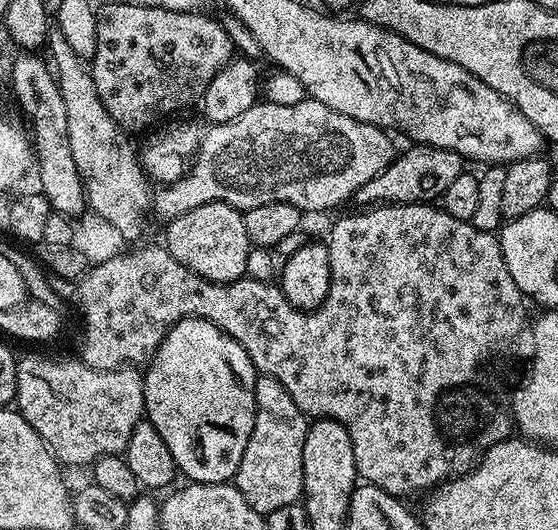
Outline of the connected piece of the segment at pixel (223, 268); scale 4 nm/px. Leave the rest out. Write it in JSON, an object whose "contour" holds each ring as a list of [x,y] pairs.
{"contour":[[[214,201],[193,207],[193,211],[185,211],[185,215],[177,215],[166,222],[165,228],[165,247],[169,255],[173,255],[181,267],[189,267],[189,271],[201,275],[201,279],[228,285],[245,276],[249,251],[253,246],[249,235],[245,235],[243,213],[229,203]]]}

